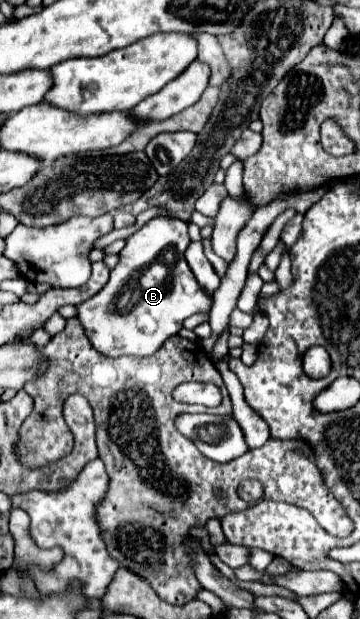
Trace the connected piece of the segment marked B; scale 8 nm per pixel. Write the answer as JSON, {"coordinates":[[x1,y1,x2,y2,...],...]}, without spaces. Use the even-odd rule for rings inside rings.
{"coordinates":[[154,217,128,237,106,287,76,307,76,319,82,321,86,337,98,353,106,357,154,355,168,337,182,329,184,319,210,311,212,297,202,291,184,259,188,245,188,223,172,217]]}

